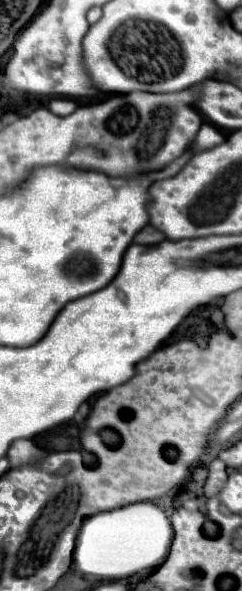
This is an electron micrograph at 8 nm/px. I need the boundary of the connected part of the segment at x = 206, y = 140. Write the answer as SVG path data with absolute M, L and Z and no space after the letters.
M204 123L202 129L198 131L196 147L198 147L198 149L208 149L208 147L220 145L222 141L224 141L224 135L220 133L220 129L216 129L216 127L210 125L210 123Z

